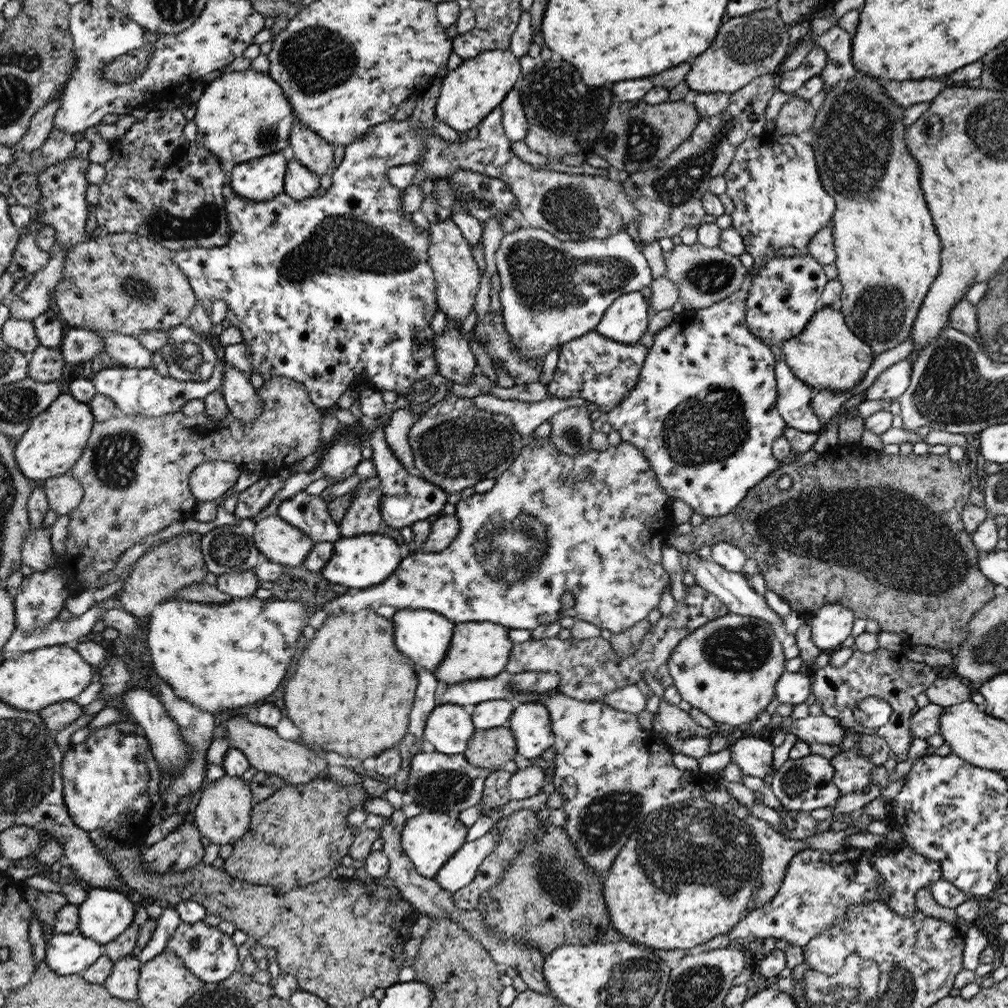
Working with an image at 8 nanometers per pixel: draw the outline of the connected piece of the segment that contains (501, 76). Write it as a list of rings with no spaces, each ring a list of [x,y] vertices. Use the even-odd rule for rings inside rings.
[[[488,49],[464,59],[456,69],[448,71],[440,86],[435,114],[458,133],[468,132],[479,124],[506,98],[521,77],[519,58],[510,49]]]

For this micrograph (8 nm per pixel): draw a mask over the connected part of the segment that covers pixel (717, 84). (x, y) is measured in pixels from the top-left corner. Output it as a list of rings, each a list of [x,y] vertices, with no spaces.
[[[776,6],[765,8],[744,16],[726,18],[712,46],[692,60],[685,81],[690,90],[697,93],[735,93],[756,77],[777,74],[780,62],[791,49],[790,30],[780,17]]]

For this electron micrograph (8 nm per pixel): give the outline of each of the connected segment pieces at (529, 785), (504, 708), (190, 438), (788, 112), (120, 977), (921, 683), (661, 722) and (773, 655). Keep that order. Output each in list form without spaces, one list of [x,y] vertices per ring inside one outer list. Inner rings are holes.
[[[532,765],[519,771],[513,771],[508,781],[508,794],[511,800],[532,798],[541,792],[546,784],[546,772],[543,768]]]
[[[490,700],[476,704],[471,715],[474,728],[476,730],[490,730],[490,728],[506,725],[515,707],[515,703],[509,700]]]
[[[286,376],[266,379],[258,389],[258,396],[262,398],[262,413],[257,420],[245,426],[235,420],[230,411],[220,420],[212,420],[206,411],[193,418],[184,415],[181,410],[160,416],[117,412],[109,420],[95,422],[83,454],[68,473],[83,484],[83,500],[74,511],[68,513],[70,521],[68,537],[64,542],[66,549],[56,556],[54,566],[62,570],[70,580],[71,593],[79,595],[85,590],[103,588],[98,582],[100,576],[110,572],[128,548],[146,536],[158,534],[174,522],[182,522],[191,517],[192,508],[196,507],[198,500],[192,495],[190,476],[199,464],[210,460],[233,462],[248,473],[258,472],[264,479],[278,474],[284,468],[291,468],[294,463],[314,454],[320,444],[322,412],[308,396],[304,384]]]
[[[797,95],[792,96],[786,103],[783,104],[778,116],[775,120],[775,132],[780,135],[799,135],[801,132],[806,132],[810,129],[815,121],[817,110],[812,107],[810,100],[806,100],[798,97]]]
[[[133,954],[114,963],[112,973],[104,986],[112,995],[121,999],[136,1000],[138,999],[137,982],[139,980],[139,970],[142,963]]]
[[[880,646],[868,654],[855,651],[852,658],[843,666],[836,667],[829,664],[816,670],[814,676],[811,676],[813,682],[811,690],[812,695],[816,697],[815,704],[820,704],[825,715],[840,719],[843,726],[852,728],[860,735],[867,732],[868,729],[856,720],[854,708],[864,698],[870,696],[886,700],[892,708],[888,722],[869,733],[884,738],[891,750],[896,753],[896,763],[902,763],[909,758],[908,752],[913,741],[910,732],[910,719],[917,709],[916,697],[928,690],[936,679],[937,676],[932,671],[932,667],[922,662],[909,660],[903,649],[892,652]]]
[[[661,702],[658,714],[654,714],[652,718],[653,730],[655,732],[678,734],[682,730],[690,730],[696,738],[712,738],[715,735],[713,729],[707,729],[698,725],[690,714],[684,710],[680,710],[677,706]]]
[[[728,612],[726,616],[704,624],[678,643],[669,659],[669,670],[673,686],[678,689],[682,700],[690,703],[693,708],[700,709],[717,725],[740,726],[753,723],[758,714],[767,709],[775,697],[777,680],[786,671],[786,662],[782,646],[770,623],[754,616],[740,616]]]

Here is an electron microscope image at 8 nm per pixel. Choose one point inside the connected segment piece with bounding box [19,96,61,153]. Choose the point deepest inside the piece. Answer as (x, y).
(42, 123)

